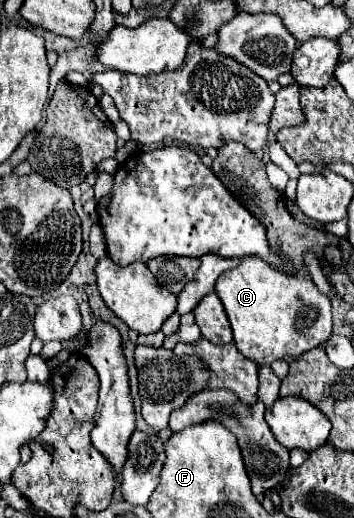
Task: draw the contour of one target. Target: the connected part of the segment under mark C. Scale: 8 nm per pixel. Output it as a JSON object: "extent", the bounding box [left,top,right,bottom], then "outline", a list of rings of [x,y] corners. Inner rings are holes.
{"extent":[215,257,331,365],"outline":[[[243,257],[239,267],[219,279],[215,293],[225,305],[237,349],[257,365],[271,365],[285,357],[297,359],[331,337],[331,301],[317,289],[309,275],[291,275],[277,271],[259,257]]]}

